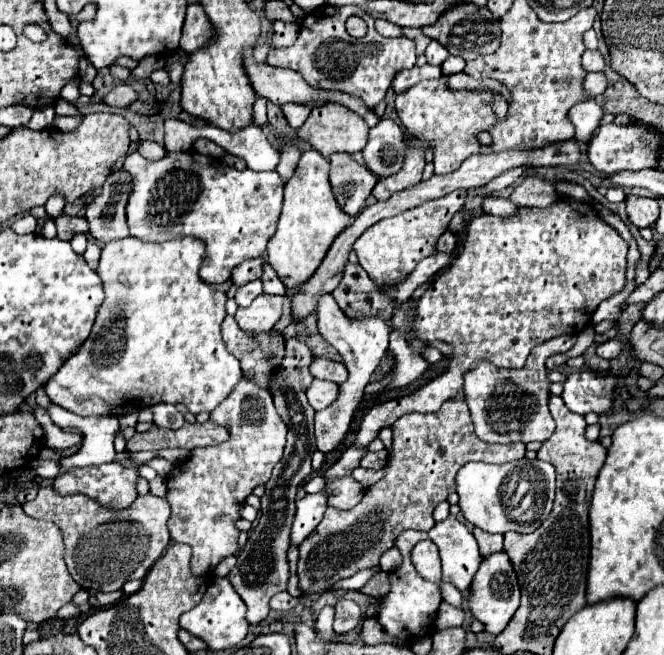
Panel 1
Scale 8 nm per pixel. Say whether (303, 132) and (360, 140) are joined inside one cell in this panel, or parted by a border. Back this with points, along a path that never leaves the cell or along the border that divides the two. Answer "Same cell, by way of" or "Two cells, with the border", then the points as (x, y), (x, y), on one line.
Same cell, by way of (331, 131)

